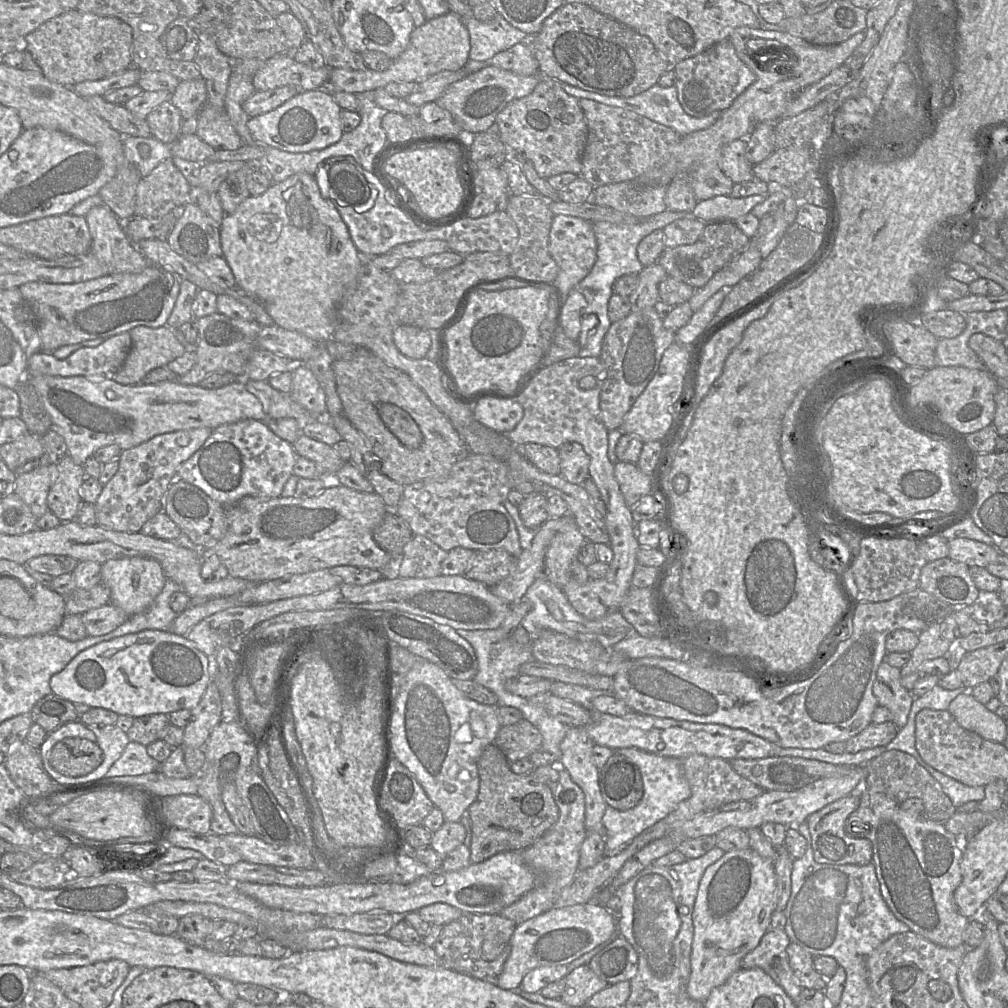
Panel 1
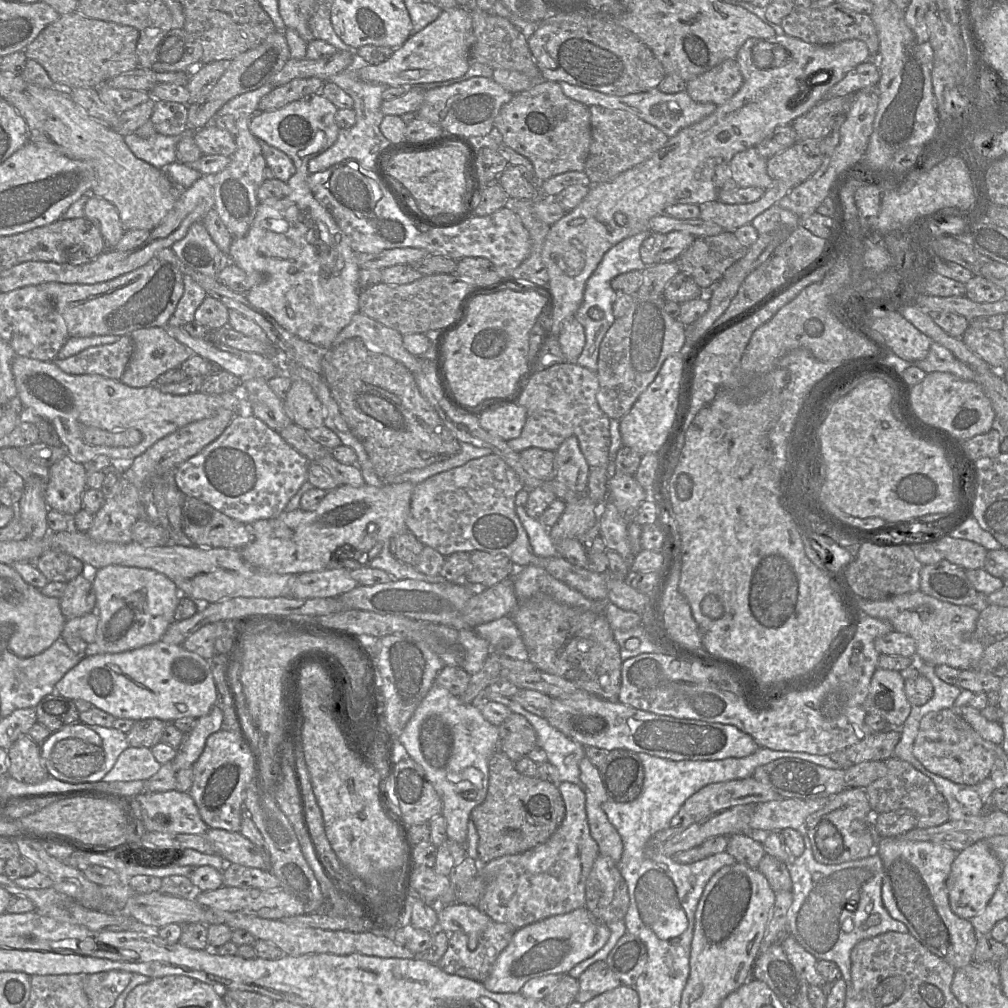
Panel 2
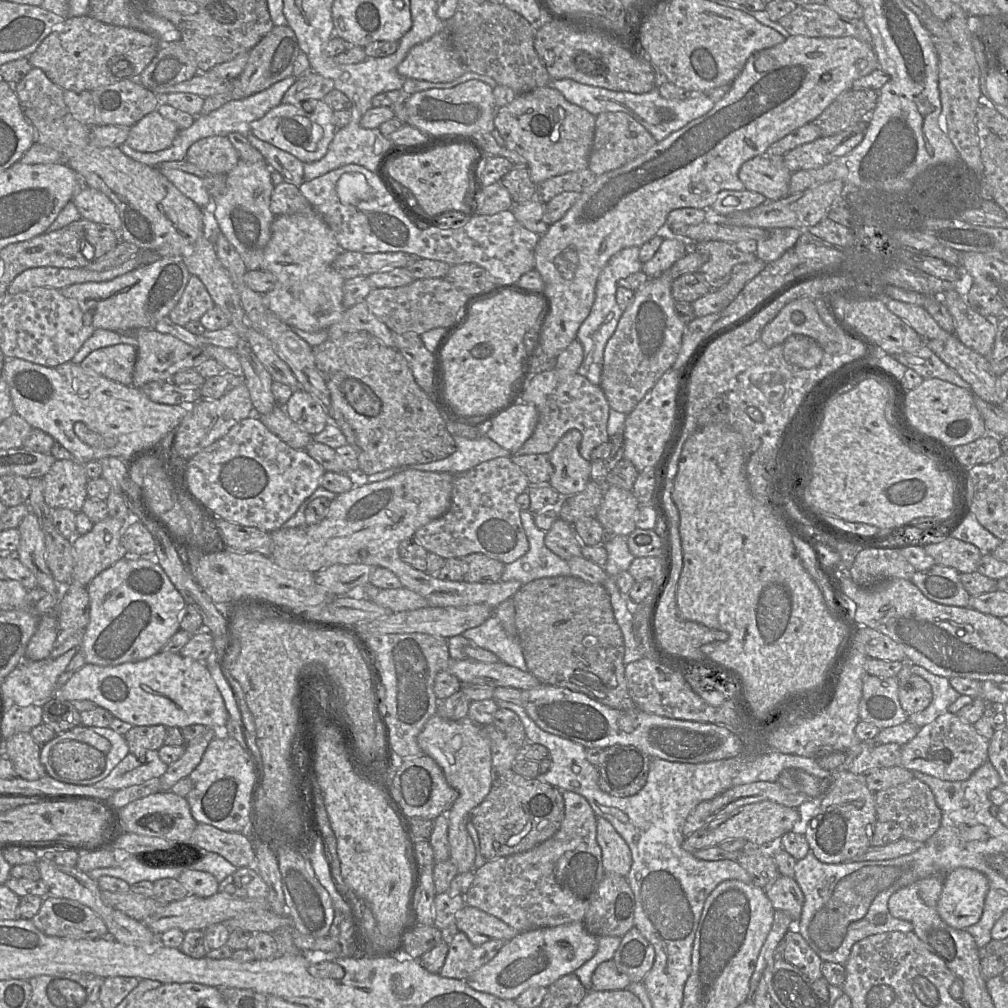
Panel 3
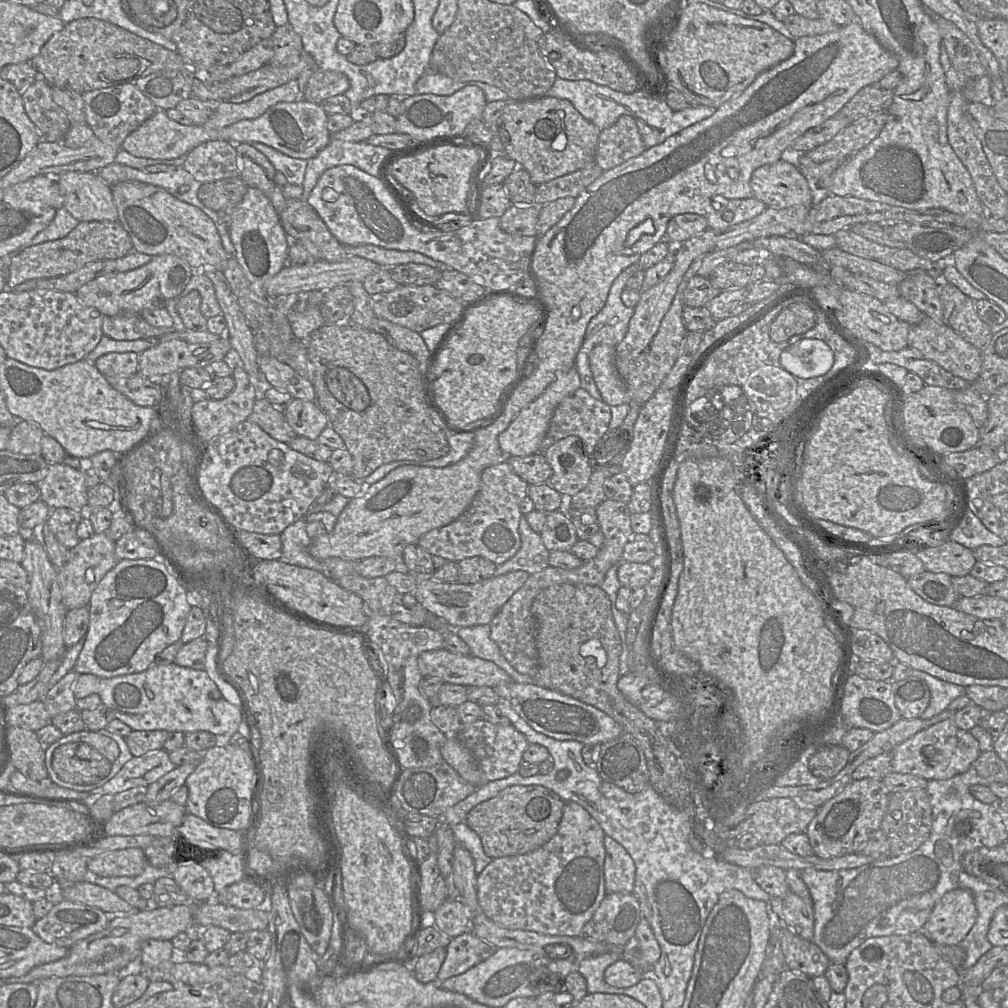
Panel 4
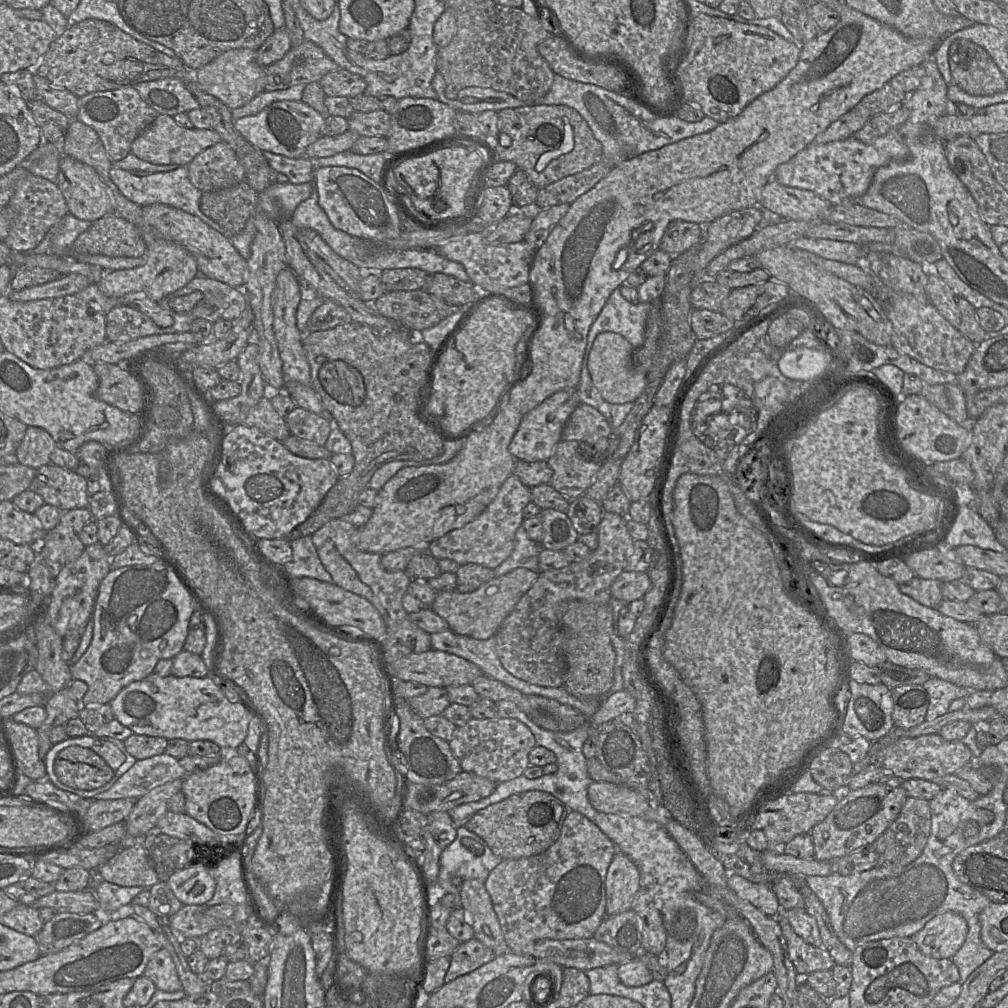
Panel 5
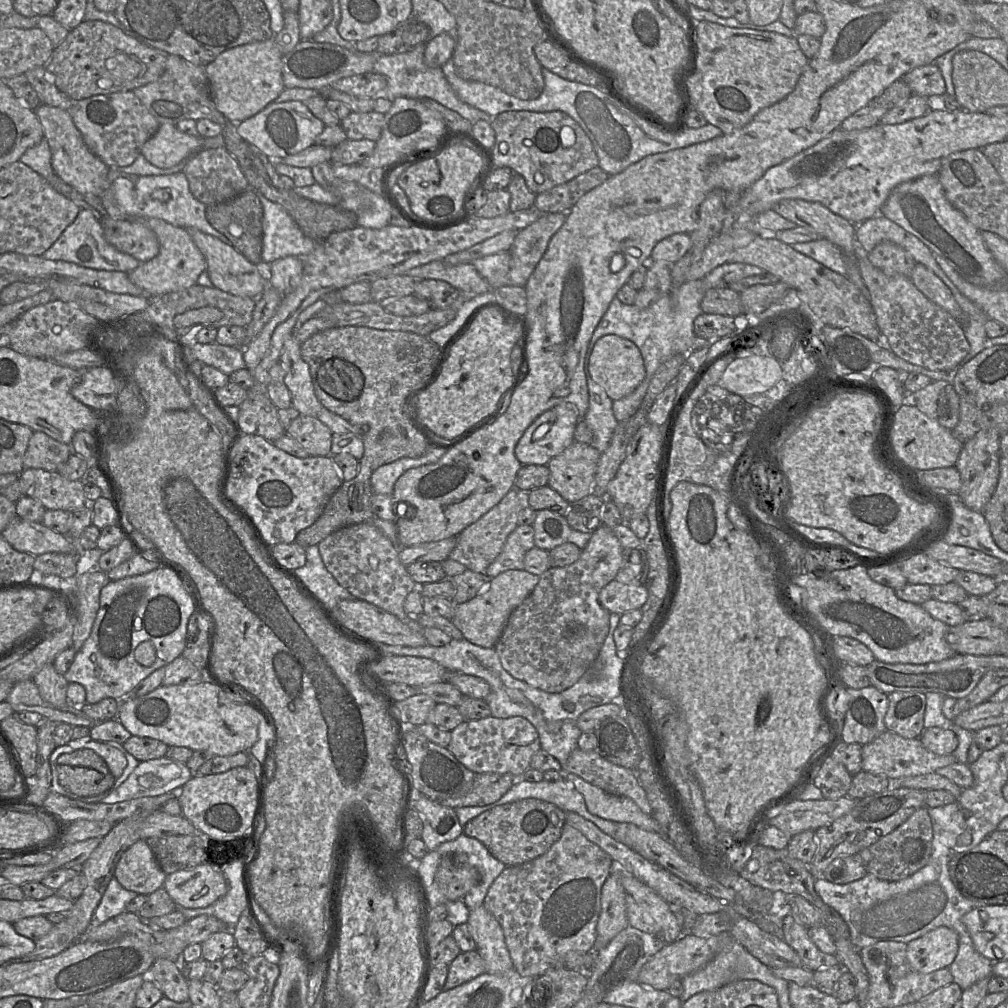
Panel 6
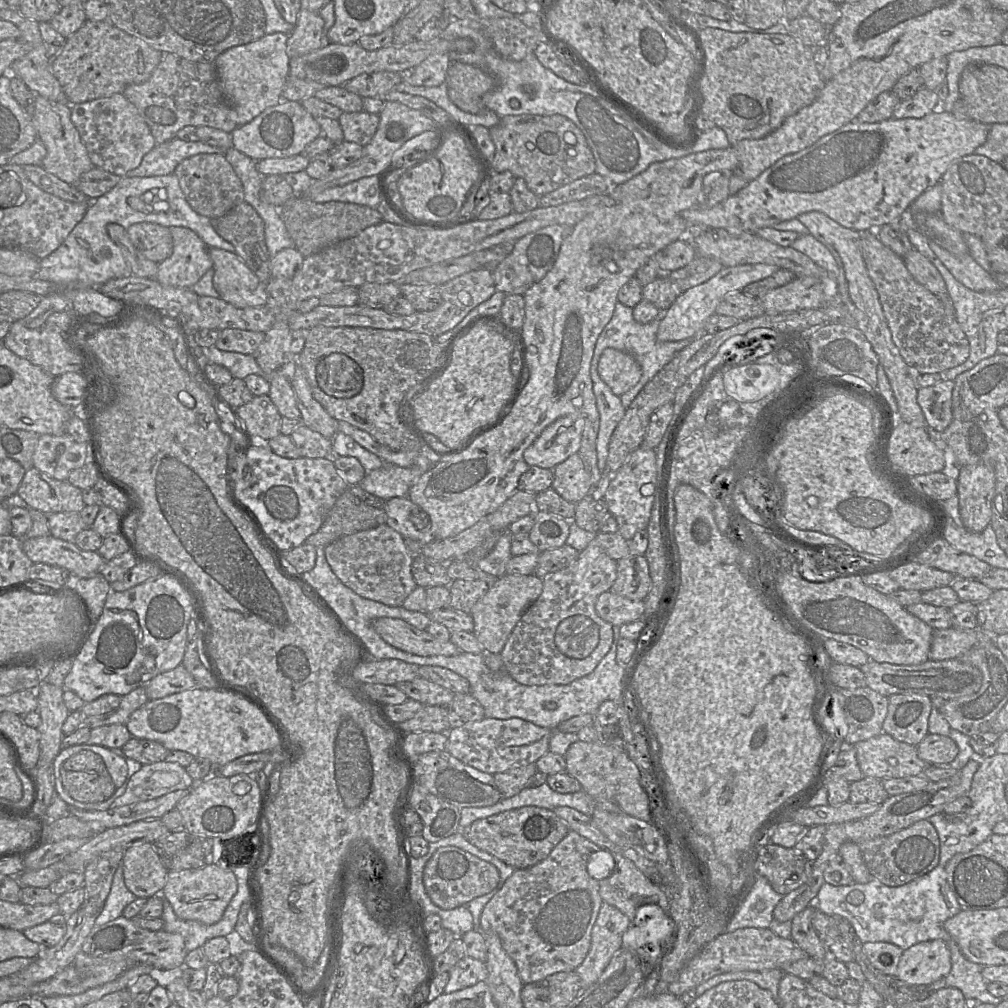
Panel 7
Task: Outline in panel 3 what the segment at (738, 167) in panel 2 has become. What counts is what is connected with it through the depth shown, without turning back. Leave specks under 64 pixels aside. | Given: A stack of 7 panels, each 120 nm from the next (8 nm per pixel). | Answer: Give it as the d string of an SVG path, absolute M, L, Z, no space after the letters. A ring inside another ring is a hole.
M768 152L743 163L738 173L746 190L764 195L767 201L776 201L789 194L791 175L783 156Z

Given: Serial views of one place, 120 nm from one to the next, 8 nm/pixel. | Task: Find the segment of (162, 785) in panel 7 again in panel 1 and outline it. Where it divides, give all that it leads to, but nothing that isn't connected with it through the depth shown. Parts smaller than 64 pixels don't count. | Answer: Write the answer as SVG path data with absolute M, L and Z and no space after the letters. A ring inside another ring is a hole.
M130 741L122 755L107 771L105 778L114 776L137 776L158 771L160 763L152 758L146 746Z

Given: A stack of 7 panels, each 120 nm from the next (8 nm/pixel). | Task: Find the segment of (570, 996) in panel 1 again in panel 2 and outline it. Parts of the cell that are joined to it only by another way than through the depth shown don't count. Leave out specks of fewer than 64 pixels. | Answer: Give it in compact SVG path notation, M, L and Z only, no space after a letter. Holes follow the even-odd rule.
M605 960L591 964L578 978L579 992L575 1003L584 1004L595 996L621 986L620 980L610 970Z

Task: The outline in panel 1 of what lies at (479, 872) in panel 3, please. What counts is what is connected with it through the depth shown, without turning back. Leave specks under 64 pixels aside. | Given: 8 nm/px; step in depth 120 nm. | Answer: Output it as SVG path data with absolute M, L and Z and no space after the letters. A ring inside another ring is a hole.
M559 767L559 780L553 787L553 794L559 809L557 822L535 843L520 851L523 862L533 871L536 883L531 890L500 913L517 925L555 908L561 893L573 882L579 871L580 848L587 836L584 793L572 781L570 774Z

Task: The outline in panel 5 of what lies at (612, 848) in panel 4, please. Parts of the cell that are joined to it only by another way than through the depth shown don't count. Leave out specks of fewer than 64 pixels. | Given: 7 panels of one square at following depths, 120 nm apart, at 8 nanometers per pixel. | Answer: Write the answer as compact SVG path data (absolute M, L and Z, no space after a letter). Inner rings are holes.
M617 850L606 873L606 916L632 909L640 888L640 873L636 864Z

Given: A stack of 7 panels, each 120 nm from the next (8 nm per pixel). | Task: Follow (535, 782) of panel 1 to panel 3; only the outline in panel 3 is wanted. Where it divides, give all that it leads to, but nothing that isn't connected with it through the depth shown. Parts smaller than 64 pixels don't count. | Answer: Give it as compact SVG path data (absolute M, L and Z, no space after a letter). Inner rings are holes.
M513 769L495 774L485 799L470 812L469 821L478 833L480 852L487 861L526 852L551 838L565 813L562 791L537 779L527 779Z

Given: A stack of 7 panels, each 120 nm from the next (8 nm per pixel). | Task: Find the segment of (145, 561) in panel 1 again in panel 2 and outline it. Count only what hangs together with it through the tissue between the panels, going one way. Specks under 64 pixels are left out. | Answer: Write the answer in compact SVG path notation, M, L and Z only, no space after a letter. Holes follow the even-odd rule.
M109 565L91 572L91 581L96 594L94 612L98 625L94 642L87 644L86 656L121 653L154 644L161 641L168 627L175 622L174 614L182 594L172 580L155 570Z

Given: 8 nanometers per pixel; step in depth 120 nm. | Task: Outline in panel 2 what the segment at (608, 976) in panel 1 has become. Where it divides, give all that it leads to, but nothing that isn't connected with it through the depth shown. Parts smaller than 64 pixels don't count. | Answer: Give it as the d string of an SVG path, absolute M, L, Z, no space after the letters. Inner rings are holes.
M625 933L605 959L610 970L621 984L634 986L645 971L648 960L647 949L637 936Z

